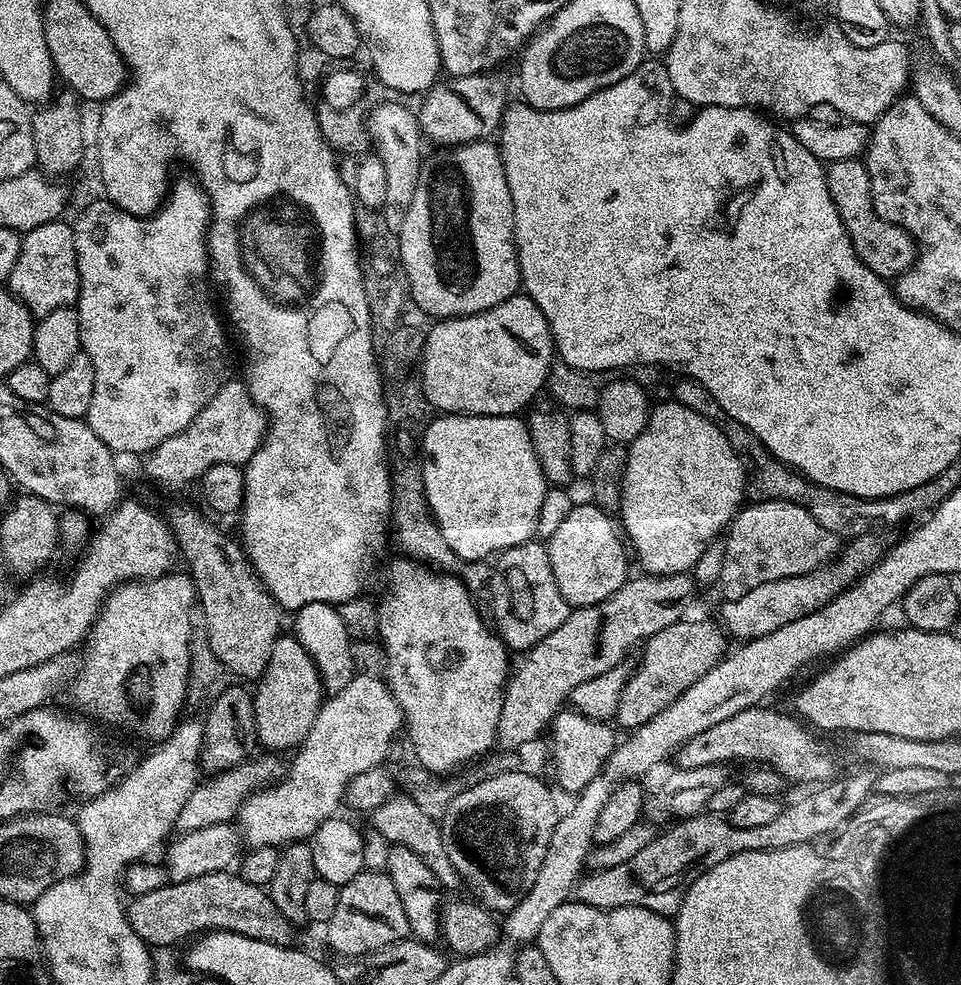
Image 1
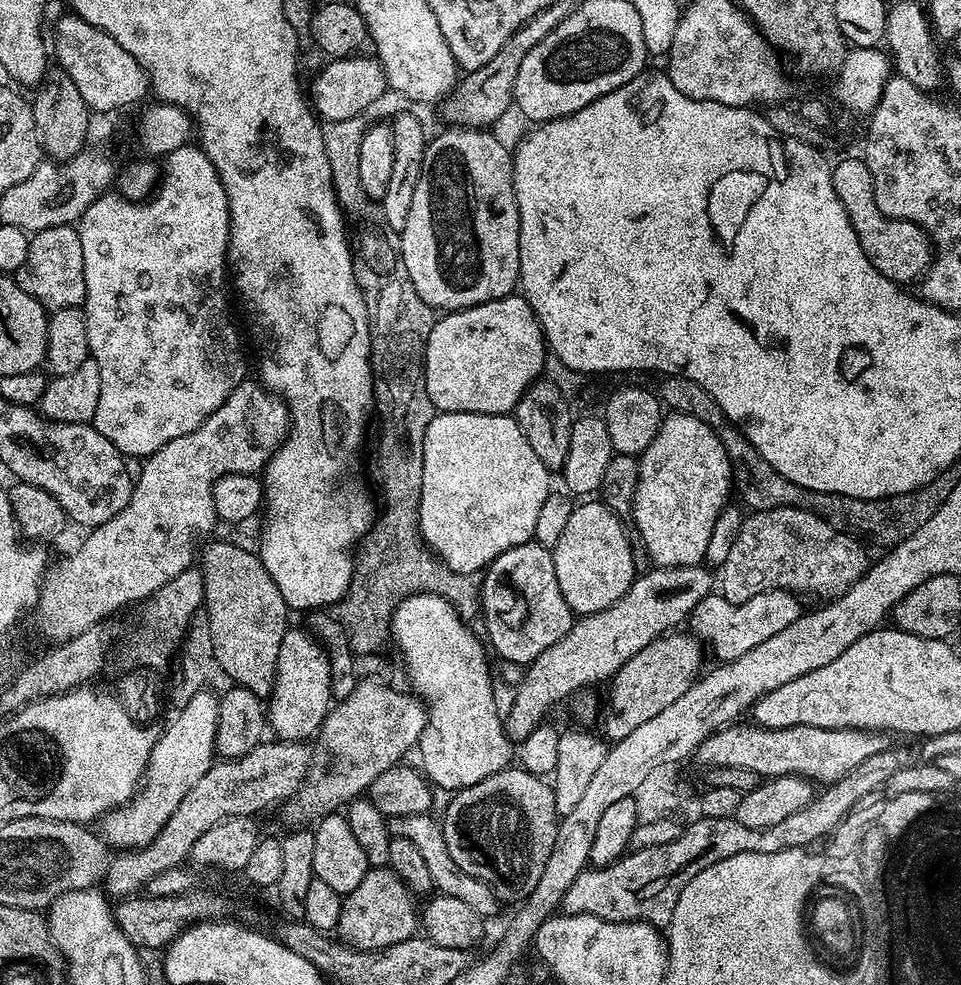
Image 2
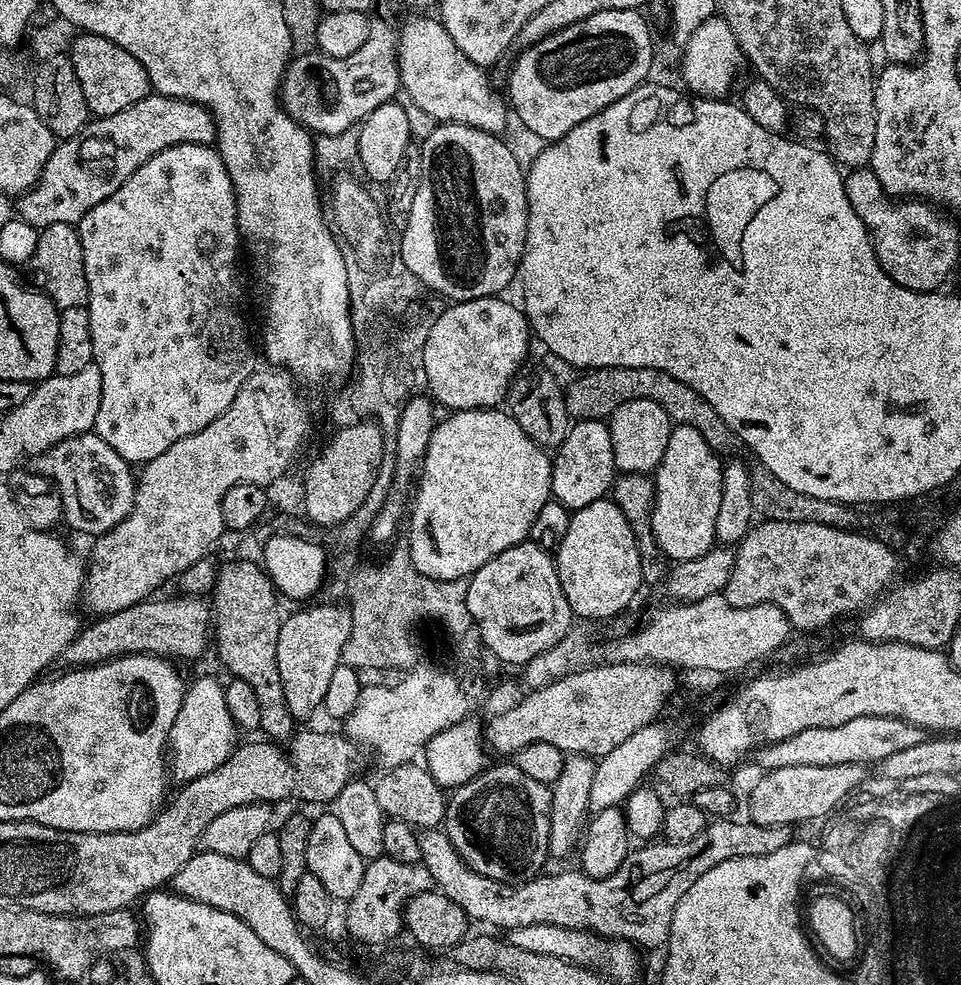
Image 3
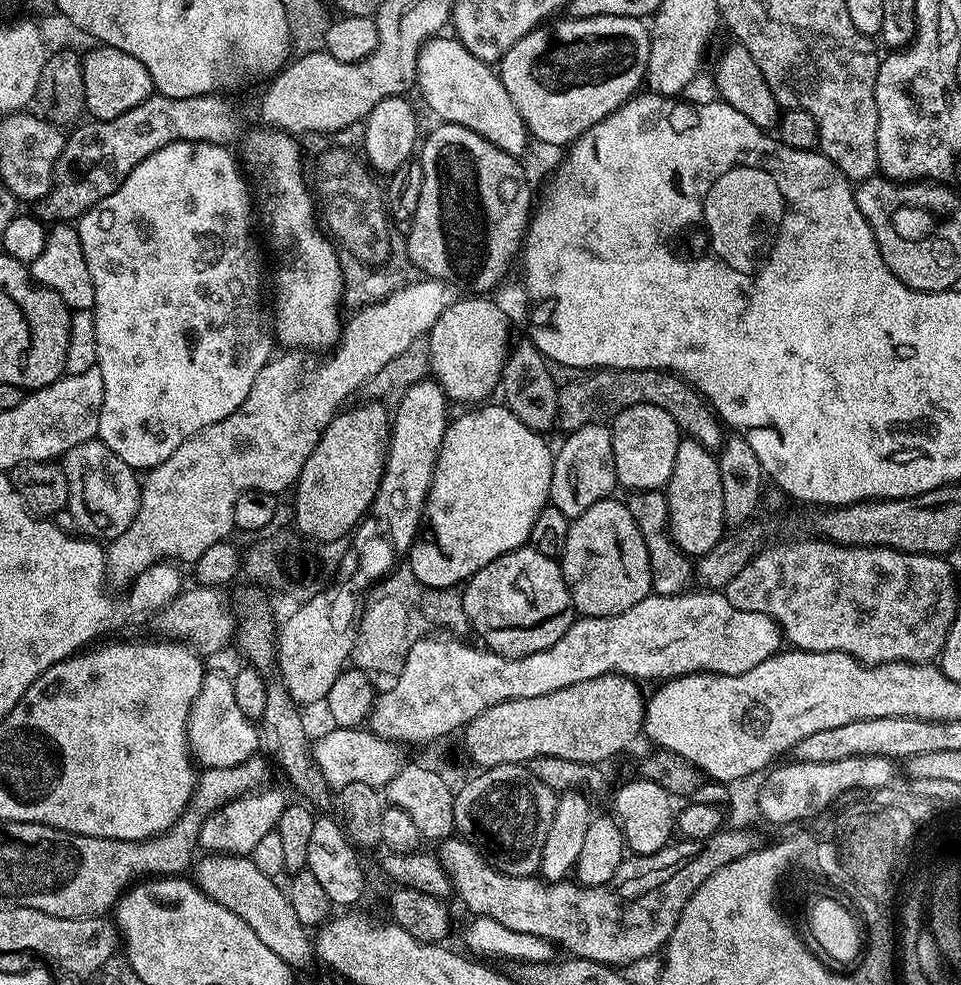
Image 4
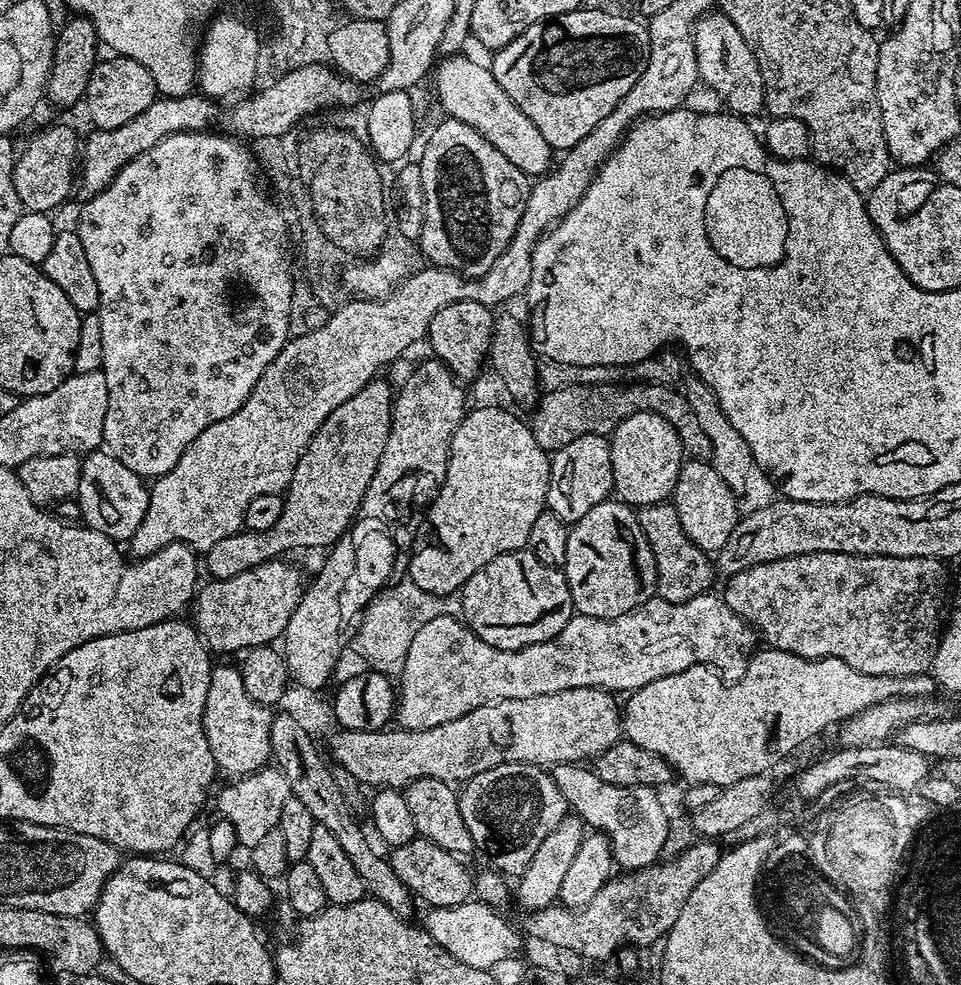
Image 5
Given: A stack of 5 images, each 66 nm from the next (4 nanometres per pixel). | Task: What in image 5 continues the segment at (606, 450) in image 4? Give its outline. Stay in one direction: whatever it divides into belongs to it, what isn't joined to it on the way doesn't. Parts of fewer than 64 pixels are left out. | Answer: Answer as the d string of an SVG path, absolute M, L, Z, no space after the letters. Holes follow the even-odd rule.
M586 434L574 442L551 453L552 469L548 483L547 511L558 514L564 523L576 524L594 510L602 501L613 495L612 463L610 462L610 440L607 435Z

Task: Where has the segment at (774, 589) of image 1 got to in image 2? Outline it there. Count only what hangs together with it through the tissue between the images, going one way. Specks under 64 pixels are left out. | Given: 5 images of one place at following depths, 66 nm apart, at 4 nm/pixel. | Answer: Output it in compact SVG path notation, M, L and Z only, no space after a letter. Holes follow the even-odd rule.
M781 588L754 594L754 598L741 604L730 602L722 595L713 594L698 602L698 606L693 610L690 617L690 625L692 624L693 628L691 631L697 640L706 645L711 655L713 652L717 656L717 661L742 658L756 646L762 646L762 642L766 642L768 638L774 638L774 634L786 630L790 622L802 615L800 603L802 600L799 595L783 592Z

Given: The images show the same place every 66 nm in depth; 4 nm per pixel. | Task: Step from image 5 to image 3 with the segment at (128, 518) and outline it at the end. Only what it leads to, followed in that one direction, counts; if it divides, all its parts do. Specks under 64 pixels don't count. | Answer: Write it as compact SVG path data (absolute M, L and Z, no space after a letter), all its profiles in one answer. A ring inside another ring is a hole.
M83 432L80 436L66 438L42 455L35 457L34 470L55 484L56 490L62 498L63 519L66 524L68 520L69 526L74 531L85 532L89 538L98 537L104 532L109 532L114 526L118 526L118 522L125 520L134 506L137 477L134 475L133 469L128 461L123 460L113 448L106 446L106 442L101 436L92 432Z

